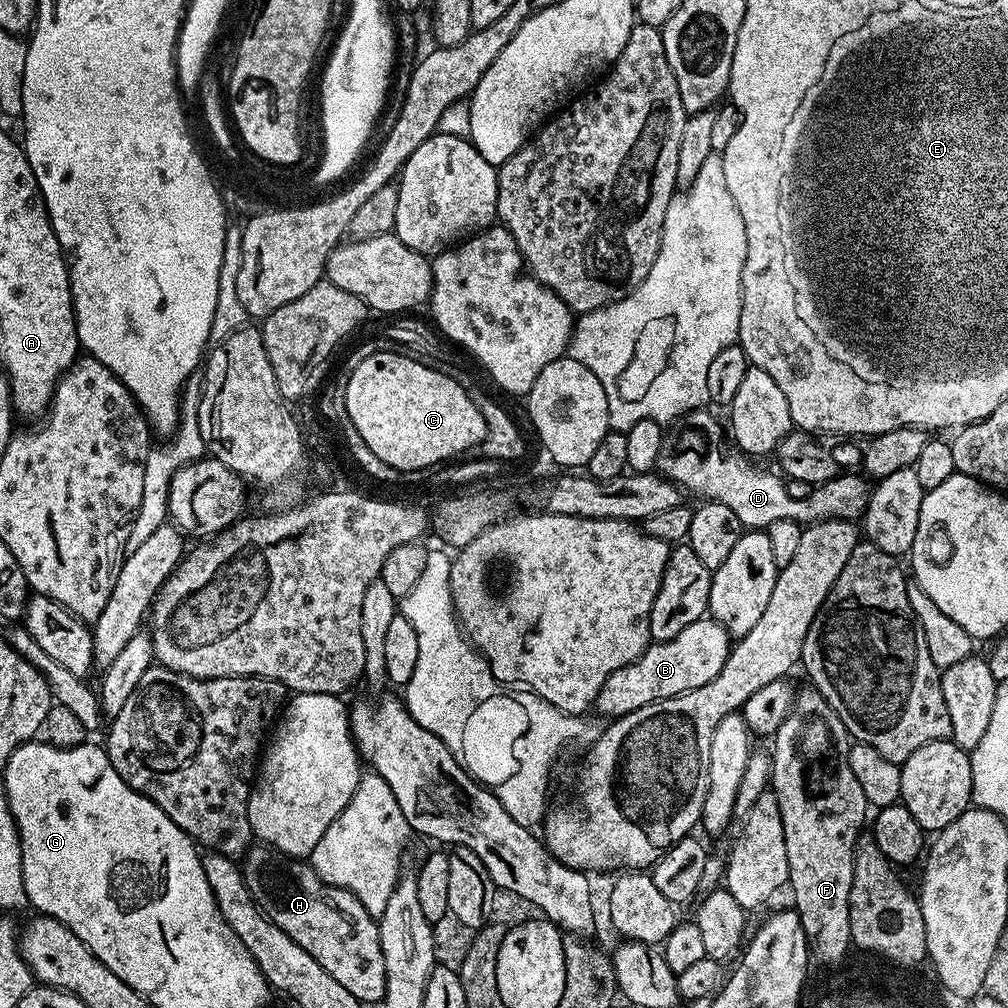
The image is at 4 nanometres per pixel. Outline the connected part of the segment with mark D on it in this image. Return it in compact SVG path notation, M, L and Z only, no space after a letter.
M708 410L687 412L686 415L680 416L667 425L666 432L670 438L664 439L662 450L658 450L658 458L656 459L656 468L659 475L666 477L674 484L679 484L681 489L688 491L689 488L690 491L697 492L698 495L704 496L700 498L705 501L730 506L730 510L734 510L734 514L738 514L741 525L745 529L764 530L767 529L768 525L783 520L798 522L801 526L817 524L820 520L850 520L856 522L863 517L868 505L870 484L867 484L869 481L863 475L860 475L860 477L839 474L833 480L815 485L812 492L806 494L806 498L790 498L787 483L776 472L777 477L772 472L763 472L762 469L755 468L752 465L755 463L739 448L730 443L729 437L726 435L725 425L723 428L708 413Z

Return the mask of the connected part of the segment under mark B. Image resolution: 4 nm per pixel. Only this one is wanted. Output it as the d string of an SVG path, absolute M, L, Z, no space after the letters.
M705 618L690 622L682 634L669 640L649 643L637 660L610 674L598 694L595 711L600 711L607 718L625 716L642 706L653 704L655 700L674 698L698 686L706 686L706 682L718 678L718 670L722 670L729 651L728 631L718 621Z

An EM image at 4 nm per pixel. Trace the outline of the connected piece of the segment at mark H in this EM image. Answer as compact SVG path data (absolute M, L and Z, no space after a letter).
M263 842L244 853L242 871L254 902L274 922L274 926L278 926L278 930L290 934L290 938L294 938L294 942L298 942L298 946L302 946L302 950L306 950L306 954L310 954L310 958L314 958L326 974L332 975L341 986L346 986L346 990L350 990L361 1005L379 1005L383 1001L386 994L386 958L382 958L380 925L377 917L371 916L350 890L324 883L311 863L293 862L283 852L277 852Z

